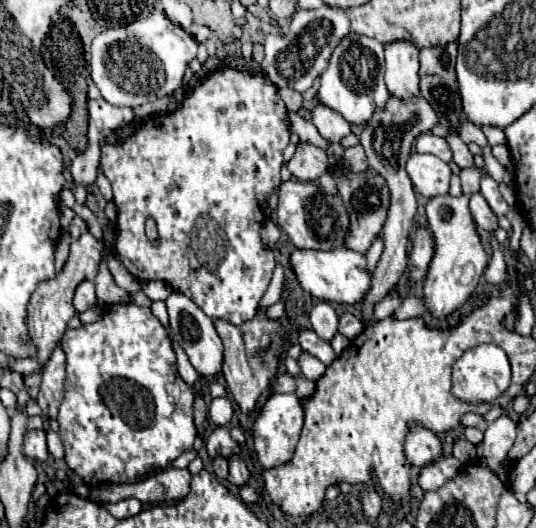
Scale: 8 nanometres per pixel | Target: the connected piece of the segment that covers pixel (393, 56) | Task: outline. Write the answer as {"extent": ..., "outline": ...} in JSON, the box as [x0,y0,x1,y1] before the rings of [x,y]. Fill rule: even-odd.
{"extent":[385,42,419,98],"outline":[[[413,42],[385,44],[385,84],[397,98],[419,94],[419,50]]]}

